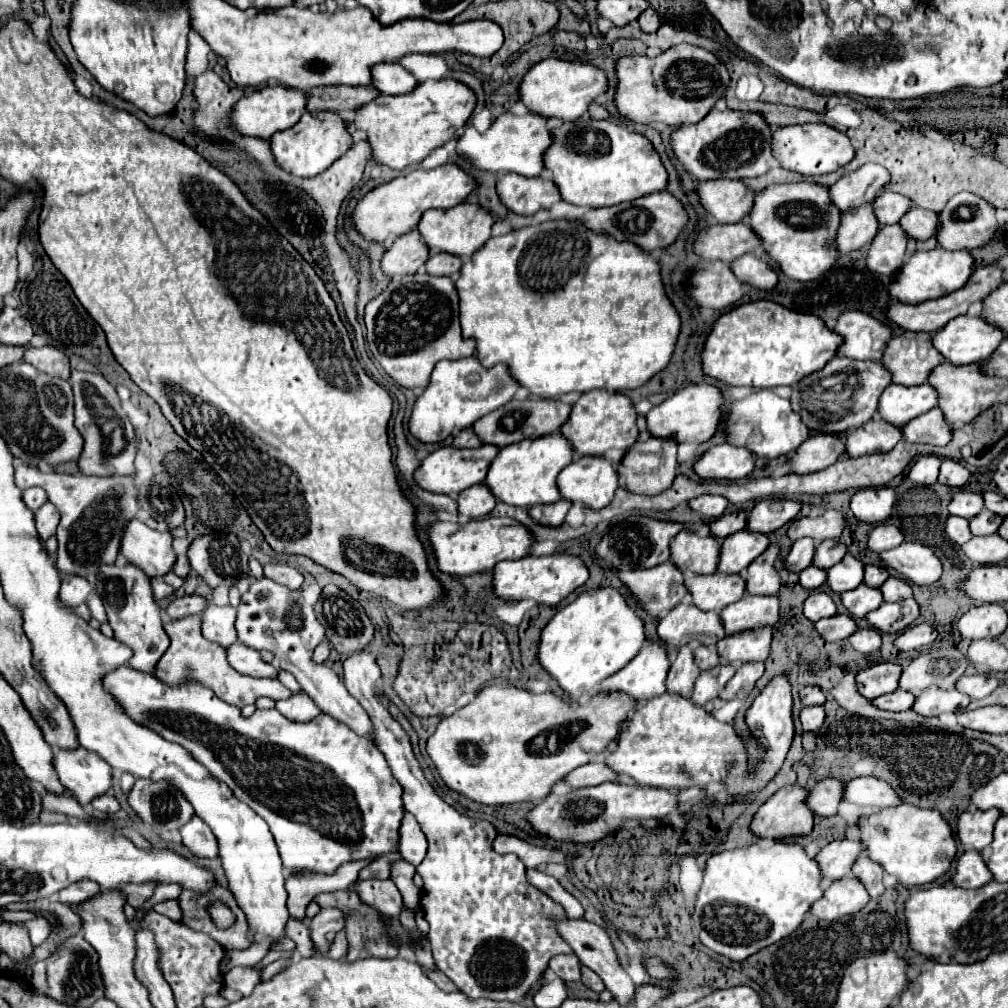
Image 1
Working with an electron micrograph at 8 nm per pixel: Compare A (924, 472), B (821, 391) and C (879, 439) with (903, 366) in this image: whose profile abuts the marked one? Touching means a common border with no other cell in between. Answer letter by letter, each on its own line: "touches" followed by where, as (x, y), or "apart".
A: apart
B: touches (888, 370)
C: apart

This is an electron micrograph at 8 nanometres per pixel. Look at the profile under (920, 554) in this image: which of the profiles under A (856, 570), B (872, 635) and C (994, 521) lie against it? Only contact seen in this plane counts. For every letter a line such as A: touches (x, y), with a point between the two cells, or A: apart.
A: apart
B: apart
C: apart

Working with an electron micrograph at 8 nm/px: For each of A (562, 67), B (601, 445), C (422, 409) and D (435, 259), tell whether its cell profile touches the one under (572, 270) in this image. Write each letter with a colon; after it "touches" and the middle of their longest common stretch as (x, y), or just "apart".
A: apart
B: touches (602, 389)
C: touches (497, 364)
D: touches (459, 270)

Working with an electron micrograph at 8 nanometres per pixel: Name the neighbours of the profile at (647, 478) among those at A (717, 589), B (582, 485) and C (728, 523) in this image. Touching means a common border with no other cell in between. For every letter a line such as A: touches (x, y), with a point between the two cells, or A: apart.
A: apart
B: touches (618, 475)
C: apart

